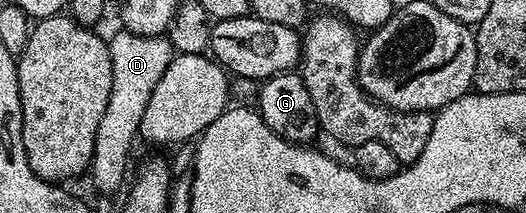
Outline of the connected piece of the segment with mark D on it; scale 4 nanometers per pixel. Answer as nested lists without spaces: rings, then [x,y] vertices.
[[[120,30],[114,38],[111,37],[109,48],[112,70],[110,102],[98,124],[95,149],[88,171],[95,190],[102,194],[112,194],[119,190],[126,176],[134,140],[137,141],[139,137],[146,104],[174,57],[174,49],[167,37],[140,36],[127,30]]]

